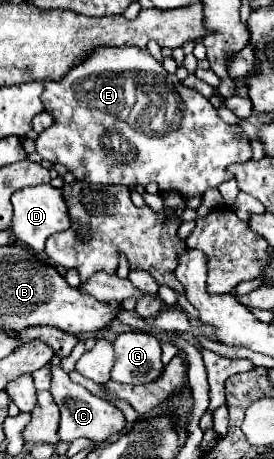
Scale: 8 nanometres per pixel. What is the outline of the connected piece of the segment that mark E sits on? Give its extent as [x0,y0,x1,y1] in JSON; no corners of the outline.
[37,46,253,198]

